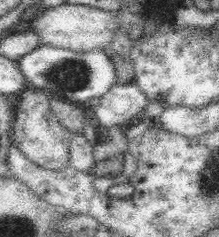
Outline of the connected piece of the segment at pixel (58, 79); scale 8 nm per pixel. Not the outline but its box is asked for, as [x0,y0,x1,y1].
[16,44,116,103]

